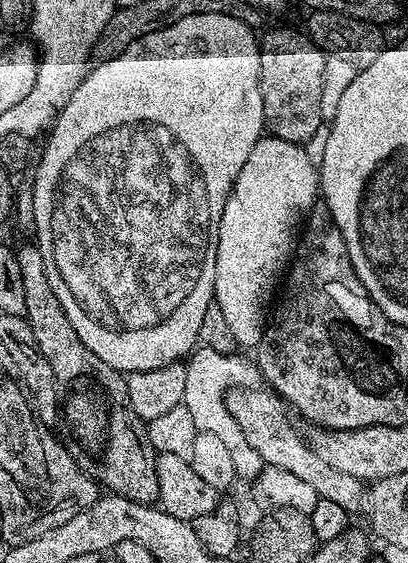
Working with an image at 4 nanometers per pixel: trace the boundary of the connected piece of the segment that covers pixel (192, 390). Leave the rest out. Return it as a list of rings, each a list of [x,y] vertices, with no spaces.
[[[204,346],[198,347],[196,351],[188,357],[185,364],[185,373],[187,374],[187,390],[185,391],[185,405],[187,410],[191,410],[191,418],[195,421],[198,432],[207,432],[216,434],[231,454],[231,463],[235,466],[237,480],[243,482],[252,482],[257,479],[262,470],[259,453],[255,451],[255,446],[247,442],[243,436],[243,430],[239,428],[239,422],[235,420],[229,409],[229,400],[227,393],[234,386],[245,386],[249,380],[257,380],[259,373],[256,363],[240,354],[229,355],[220,353],[219,350],[211,350]]]

